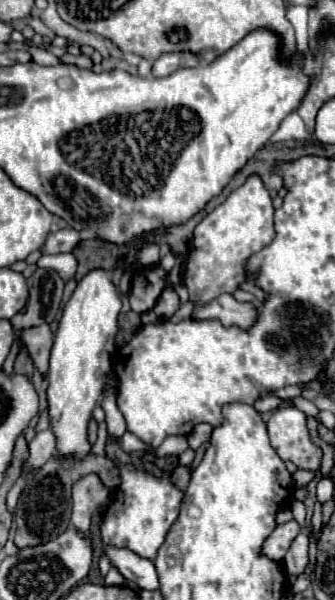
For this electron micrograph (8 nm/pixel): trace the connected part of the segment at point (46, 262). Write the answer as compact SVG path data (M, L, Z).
M61 253L61 255L43 255L39 261L37 261L39 267L45 267L45 269L55 269L61 279L67 283L69 279L73 279L75 275L75 269L77 269L77 261L71 253Z

